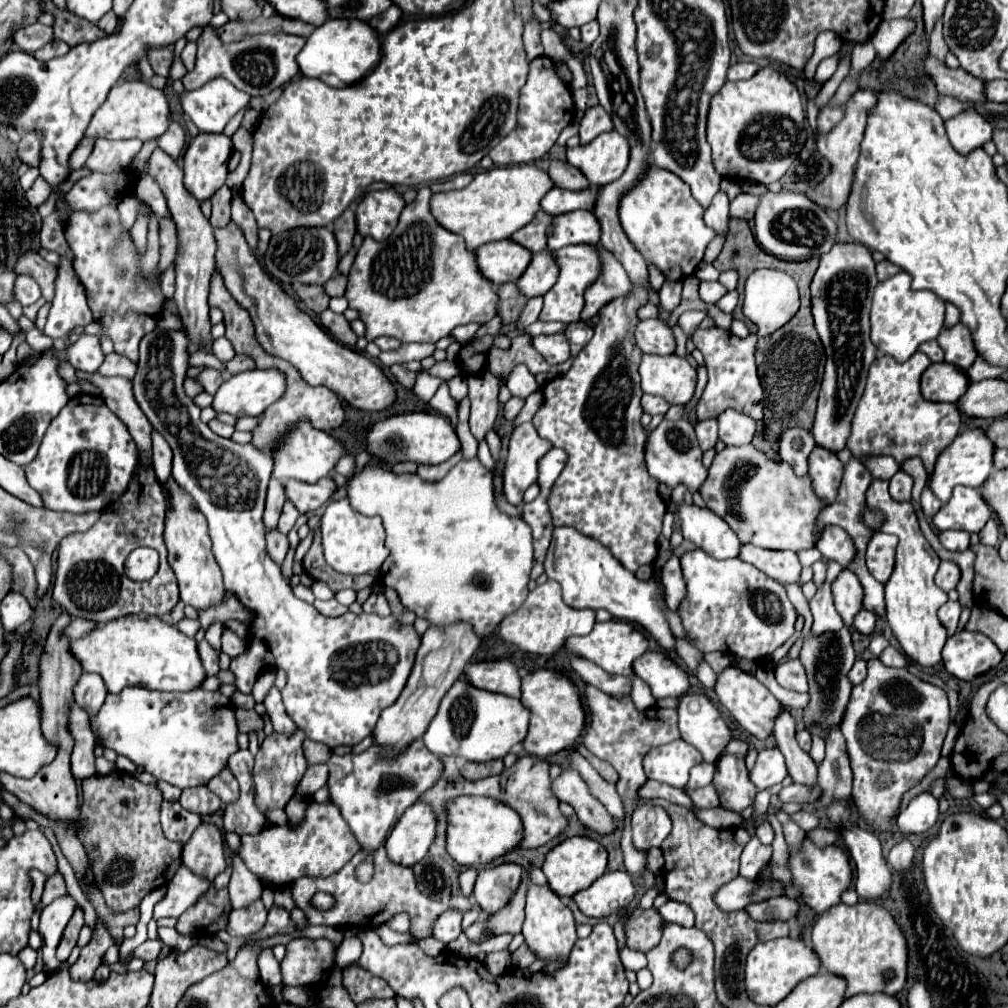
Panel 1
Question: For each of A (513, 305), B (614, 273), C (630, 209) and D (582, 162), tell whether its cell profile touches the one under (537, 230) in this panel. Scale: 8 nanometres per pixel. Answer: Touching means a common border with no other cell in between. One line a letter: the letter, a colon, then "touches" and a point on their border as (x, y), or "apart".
A: apart
B: apart
C: apart
D: apart

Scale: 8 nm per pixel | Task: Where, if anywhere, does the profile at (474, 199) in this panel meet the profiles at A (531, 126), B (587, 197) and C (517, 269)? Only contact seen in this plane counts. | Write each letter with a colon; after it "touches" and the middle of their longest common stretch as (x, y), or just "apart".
A: touches (516, 164)
B: touches (543, 197)
C: touches (491, 240)

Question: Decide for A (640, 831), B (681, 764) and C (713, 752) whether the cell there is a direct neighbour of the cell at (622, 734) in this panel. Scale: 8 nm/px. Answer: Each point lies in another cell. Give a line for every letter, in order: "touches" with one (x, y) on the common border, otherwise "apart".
A: touches (631, 832)
B: touches (649, 751)
C: touches (677, 723)

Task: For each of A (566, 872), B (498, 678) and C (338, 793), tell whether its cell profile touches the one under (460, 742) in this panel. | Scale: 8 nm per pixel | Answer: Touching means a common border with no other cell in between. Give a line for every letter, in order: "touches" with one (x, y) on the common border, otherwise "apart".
A: apart
B: touches (488, 690)
C: touches (429, 749)

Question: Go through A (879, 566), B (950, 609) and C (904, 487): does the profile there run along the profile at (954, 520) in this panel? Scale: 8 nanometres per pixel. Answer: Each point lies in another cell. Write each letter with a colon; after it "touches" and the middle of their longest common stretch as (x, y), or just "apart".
A: apart
B: apart
C: apart

